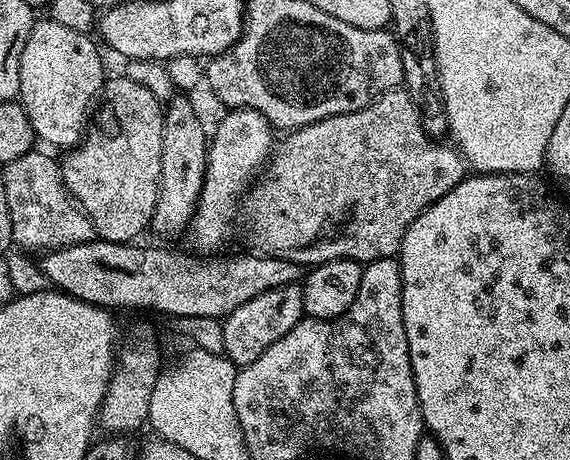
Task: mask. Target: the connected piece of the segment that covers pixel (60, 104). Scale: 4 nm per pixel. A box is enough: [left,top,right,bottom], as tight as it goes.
[18,18,105,150]

